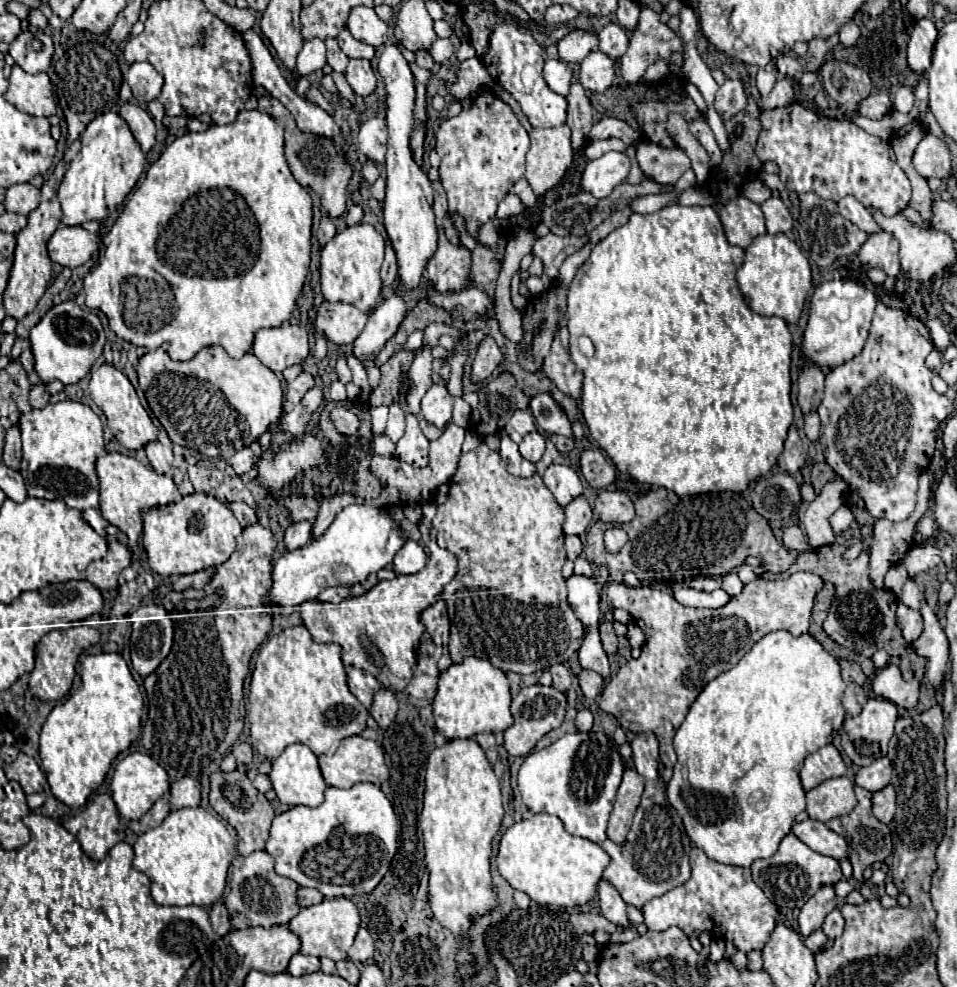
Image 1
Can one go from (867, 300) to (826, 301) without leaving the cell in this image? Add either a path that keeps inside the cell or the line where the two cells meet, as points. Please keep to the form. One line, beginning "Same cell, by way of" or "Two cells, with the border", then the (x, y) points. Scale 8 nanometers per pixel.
Same cell, by way of (846, 302)

